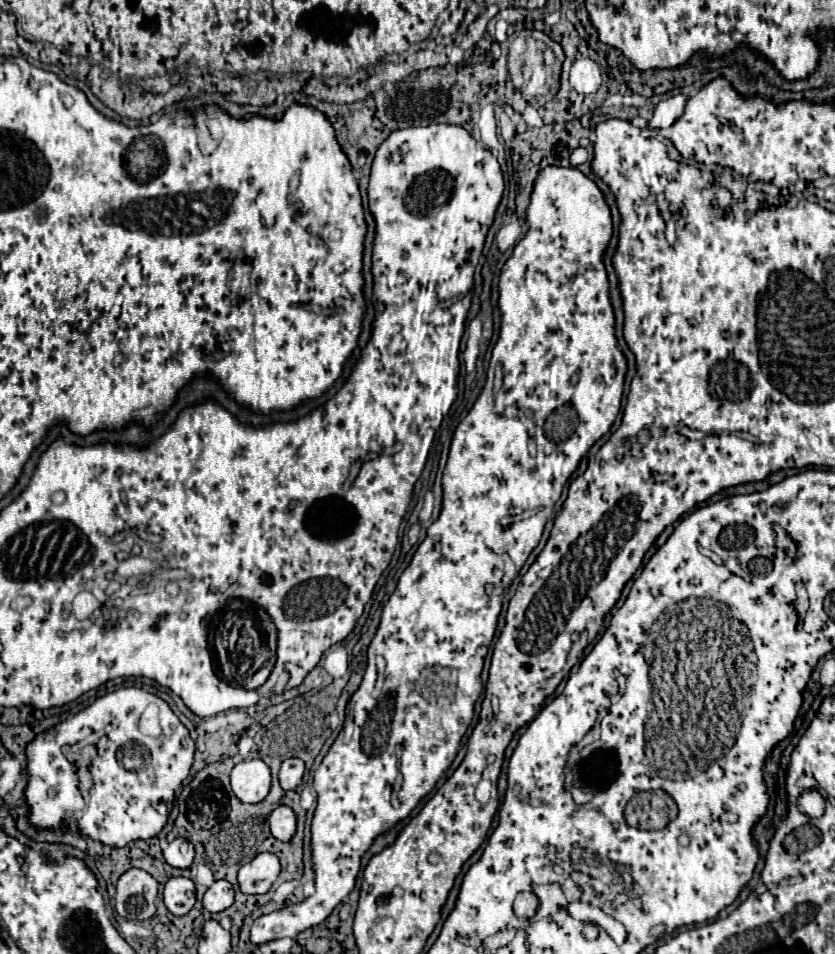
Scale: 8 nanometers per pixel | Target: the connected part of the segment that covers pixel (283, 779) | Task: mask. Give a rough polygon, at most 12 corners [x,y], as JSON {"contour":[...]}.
{"contour":[[288,758],[280,766],[280,786],[294,790],[302,782],[304,762]]}

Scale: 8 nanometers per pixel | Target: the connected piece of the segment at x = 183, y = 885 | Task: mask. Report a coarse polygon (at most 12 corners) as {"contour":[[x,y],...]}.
{"contour":[[172,876],[164,886],[164,904],[184,916],[196,902],[194,882]]}

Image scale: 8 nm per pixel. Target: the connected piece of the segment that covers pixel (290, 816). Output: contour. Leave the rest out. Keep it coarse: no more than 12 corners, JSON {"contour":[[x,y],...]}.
{"contour":[[288,806],[274,808],[274,838],[288,842],[296,832],[296,814]]}

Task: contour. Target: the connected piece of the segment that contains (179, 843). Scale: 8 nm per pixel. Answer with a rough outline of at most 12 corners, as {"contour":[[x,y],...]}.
{"contour":[[186,838],[164,846],[162,854],[170,866],[188,868],[194,846]]}

